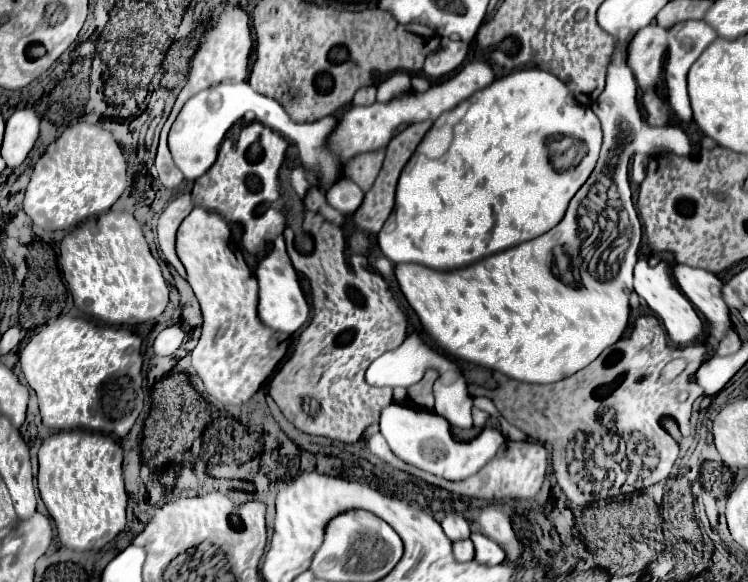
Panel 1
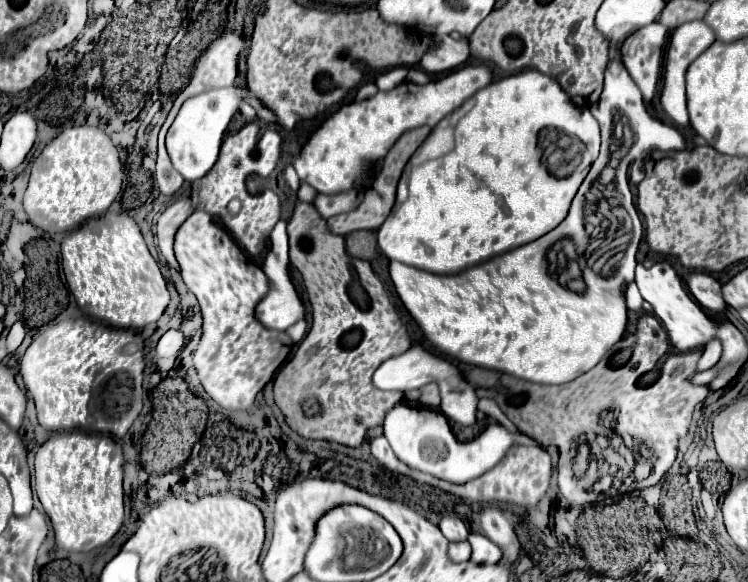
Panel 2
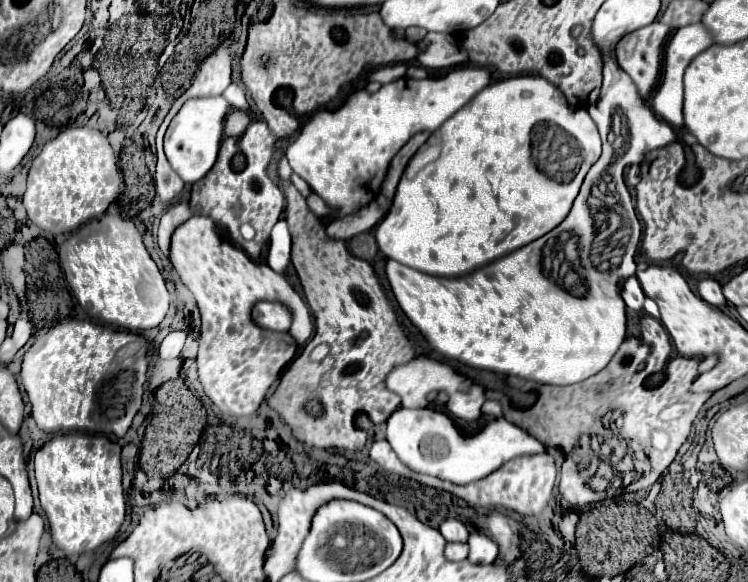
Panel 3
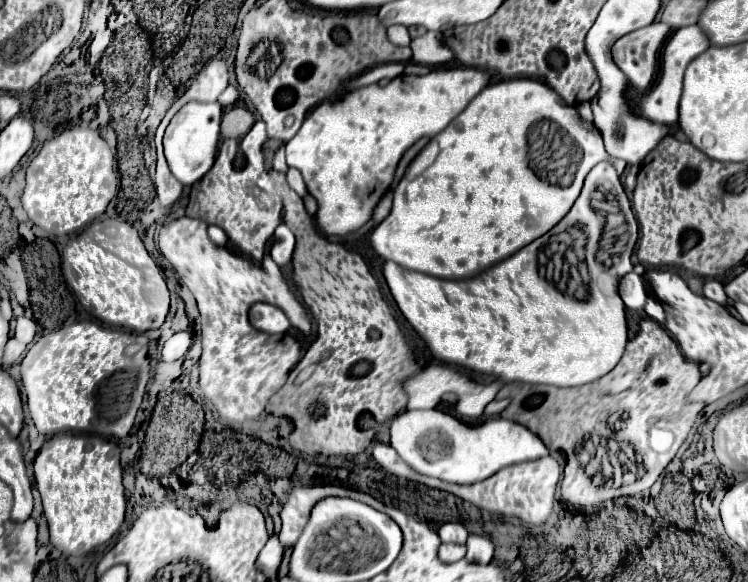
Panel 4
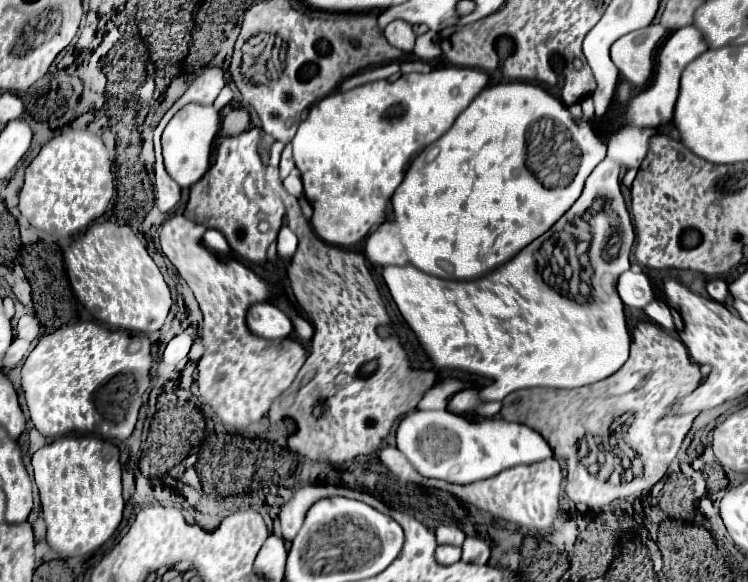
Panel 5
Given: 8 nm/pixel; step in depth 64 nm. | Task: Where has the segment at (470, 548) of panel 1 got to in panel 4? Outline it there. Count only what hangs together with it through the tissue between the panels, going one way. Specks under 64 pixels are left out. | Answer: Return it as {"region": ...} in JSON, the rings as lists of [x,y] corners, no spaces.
{"region":[[[442,544],[438,552],[442,562],[458,562],[466,556],[466,546],[462,544]]]}

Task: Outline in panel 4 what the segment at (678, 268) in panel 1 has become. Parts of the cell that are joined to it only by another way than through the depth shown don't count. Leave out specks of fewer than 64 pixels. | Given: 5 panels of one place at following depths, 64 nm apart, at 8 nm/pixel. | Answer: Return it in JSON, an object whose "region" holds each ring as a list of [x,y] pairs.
{"region":[[[706,280],[704,282],[704,288],[702,288],[702,292],[704,292],[704,296],[708,298],[708,300],[714,300],[714,302],[718,302],[718,304],[726,304],[726,294],[724,294],[724,288],[722,288],[722,284],[718,282],[718,280]]]}

